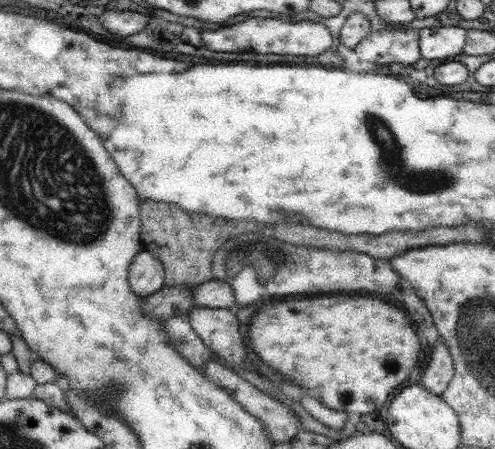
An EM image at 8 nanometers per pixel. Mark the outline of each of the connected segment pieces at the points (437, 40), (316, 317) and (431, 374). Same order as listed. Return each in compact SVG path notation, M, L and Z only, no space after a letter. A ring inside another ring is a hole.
M441 26L440 28L423 28L419 30L422 58L428 60L450 59L463 54L467 30L459 26Z
M334 296L286 302L272 299L251 317L247 337L250 350L266 366L286 378L292 378L306 390L314 390L316 384L320 392L320 402L326 408L356 414L370 414L376 408L382 408L380 404L384 404L388 396L392 396L392 390L398 388L398 384L402 384L412 374L412 368L418 362L420 354L420 340L406 314L386 304L386 301L374 298L338 296L336 302Z
M438 335L430 352L430 362L428 368L421 377L421 383L429 391L442 394L446 390L447 384L454 376L453 358L443 338Z

